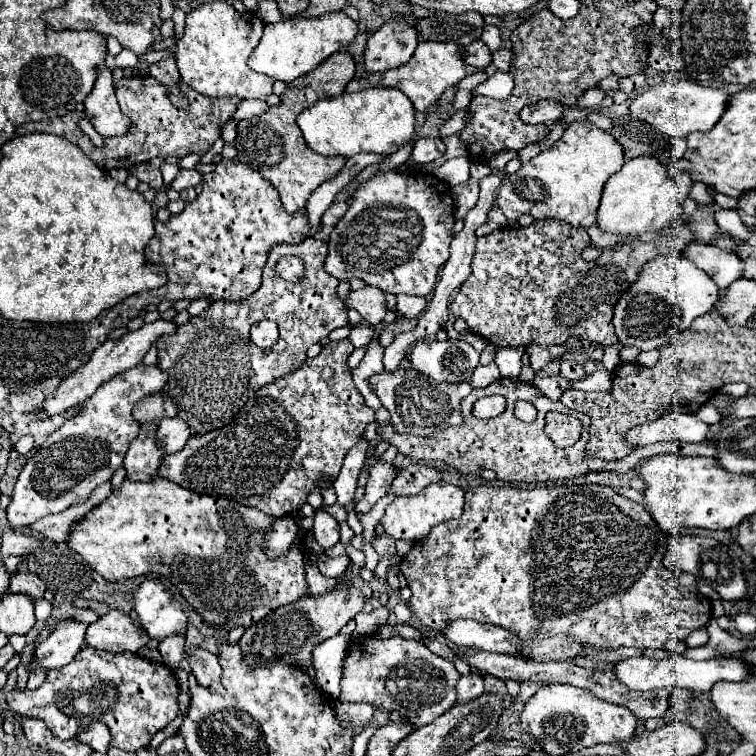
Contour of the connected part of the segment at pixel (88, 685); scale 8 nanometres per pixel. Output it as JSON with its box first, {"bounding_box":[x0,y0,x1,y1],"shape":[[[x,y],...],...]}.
{"bounding_box":[7,645,179,751],"shape":[[[85,645],[75,659],[59,669],[51,669],[47,673],[47,679],[39,689],[23,689],[23,691],[9,691],[7,693],[7,705],[9,709],[25,715],[25,717],[37,717],[47,723],[51,733],[59,739],[71,739],[77,735],[77,731],[91,721],[103,721],[111,731],[111,745],[119,747],[123,751],[139,751],[143,747],[149,747],[151,737],[163,729],[171,719],[179,715],[179,685],[175,673],[165,663],[155,663],[145,657],[133,655],[133,653],[107,653],[99,651],[91,645]]]}

